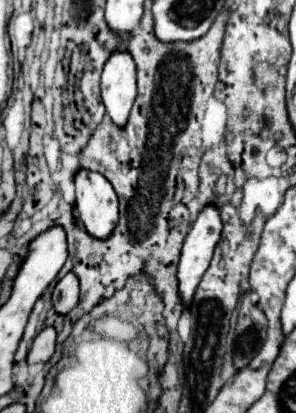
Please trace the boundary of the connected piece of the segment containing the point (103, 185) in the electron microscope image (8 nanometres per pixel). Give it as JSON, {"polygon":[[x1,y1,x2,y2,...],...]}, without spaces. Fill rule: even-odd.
{"polygon":[[81,169,75,175,77,189,77,211,85,229,99,239,109,237,119,215,117,215,117,195,111,183,95,171]]}

